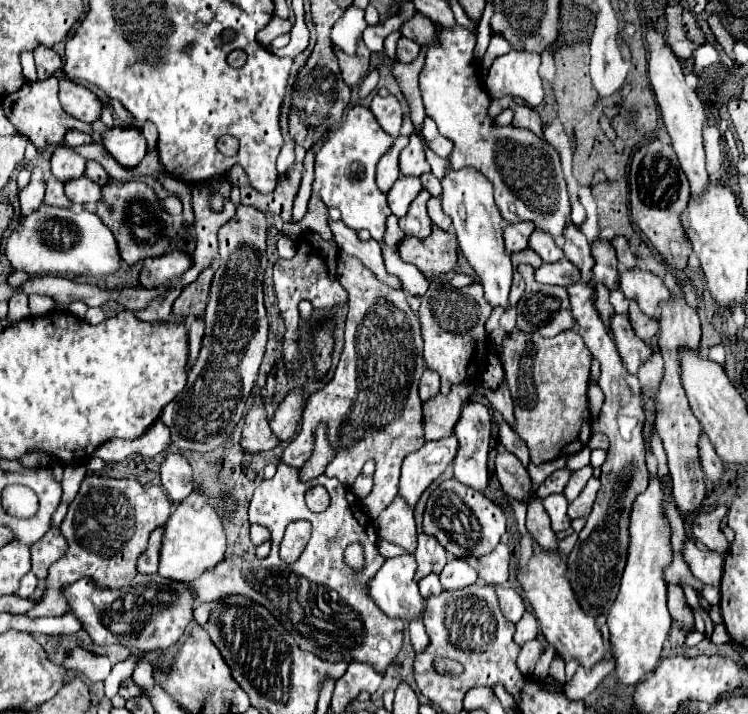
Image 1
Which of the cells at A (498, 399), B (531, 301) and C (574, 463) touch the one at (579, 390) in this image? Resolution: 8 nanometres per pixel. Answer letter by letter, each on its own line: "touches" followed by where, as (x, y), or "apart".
A: touches (513, 404)
B: touches (543, 335)
C: touches (578, 450)

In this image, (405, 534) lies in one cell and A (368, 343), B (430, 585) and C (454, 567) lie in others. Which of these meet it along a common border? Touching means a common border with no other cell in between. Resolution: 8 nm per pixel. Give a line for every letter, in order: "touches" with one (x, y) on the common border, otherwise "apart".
A: touches (382, 510)
B: apart
C: apart

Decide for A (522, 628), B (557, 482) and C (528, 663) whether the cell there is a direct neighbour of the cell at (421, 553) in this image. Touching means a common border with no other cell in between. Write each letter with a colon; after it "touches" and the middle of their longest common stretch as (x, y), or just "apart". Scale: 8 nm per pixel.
A: apart
B: apart
C: apart

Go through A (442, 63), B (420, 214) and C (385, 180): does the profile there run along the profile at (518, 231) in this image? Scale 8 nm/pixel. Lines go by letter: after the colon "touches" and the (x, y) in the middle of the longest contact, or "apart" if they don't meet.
A: touches (525, 220)
B: apart
C: apart

